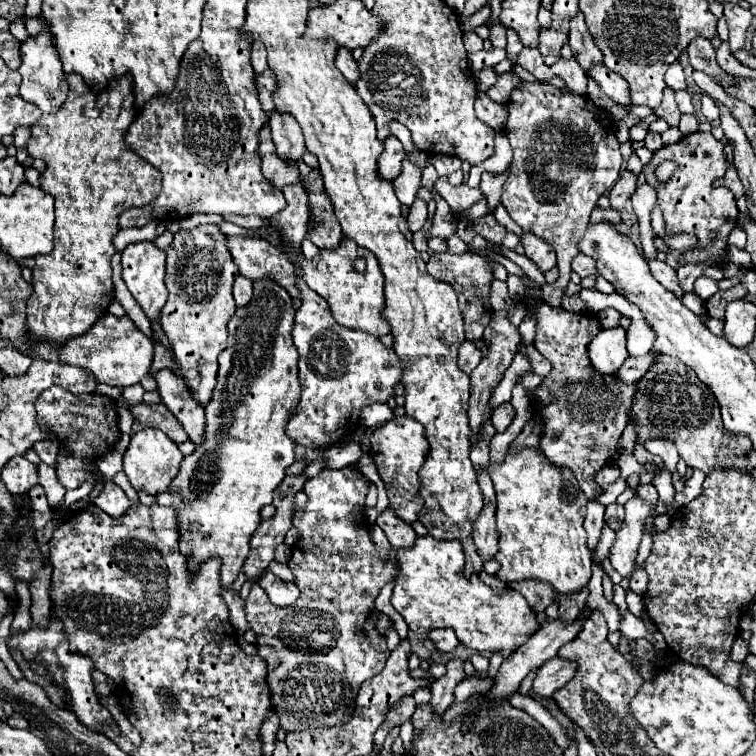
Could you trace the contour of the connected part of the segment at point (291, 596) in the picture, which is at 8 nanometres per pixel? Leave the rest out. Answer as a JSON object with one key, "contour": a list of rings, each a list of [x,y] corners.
{"contour":[[[265,570],[261,580],[259,580],[259,586],[267,592],[269,600],[279,606],[279,608],[285,608],[285,606],[291,606],[297,598],[299,598],[299,588],[293,584],[293,582],[283,582],[281,578],[277,578],[273,572]]]}

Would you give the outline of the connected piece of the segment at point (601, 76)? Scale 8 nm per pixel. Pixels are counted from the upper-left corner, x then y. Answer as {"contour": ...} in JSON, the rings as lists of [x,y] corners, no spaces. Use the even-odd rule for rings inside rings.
{"contour":[[[593,66],[589,76],[599,82],[599,86],[605,90],[605,94],[613,102],[617,102],[621,106],[633,106],[633,102],[629,100],[629,84],[619,74],[611,72],[605,66]]]}

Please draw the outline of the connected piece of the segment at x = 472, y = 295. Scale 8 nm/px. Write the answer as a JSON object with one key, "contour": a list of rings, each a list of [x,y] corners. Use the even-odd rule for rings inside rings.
{"contour":[[[463,252],[463,254],[433,254],[427,262],[427,272],[433,274],[437,280],[447,282],[453,286],[459,298],[459,308],[465,322],[465,338],[467,340],[479,340],[483,336],[483,330],[493,316],[491,304],[489,304],[489,286],[495,280],[491,264],[477,252]]]}

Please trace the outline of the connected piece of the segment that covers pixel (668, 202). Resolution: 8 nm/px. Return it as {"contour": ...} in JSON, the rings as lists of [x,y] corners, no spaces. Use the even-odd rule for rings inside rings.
{"contour":[[[693,132],[685,138],[681,138],[675,144],[669,144],[653,154],[653,160],[643,168],[643,174],[647,176],[647,182],[655,186],[657,190],[657,204],[663,210],[667,230],[669,232],[687,232],[695,234],[699,238],[697,248],[685,252],[685,260],[691,264],[697,262],[711,262],[719,264],[725,250],[727,250],[727,236],[737,226],[739,210],[735,204],[735,198],[731,190],[723,184],[723,176],[727,172],[727,160],[723,152],[725,144],[715,140],[711,134],[705,132]],[[663,160],[673,160],[677,164],[675,172],[667,182],[655,180],[655,168]]]}

